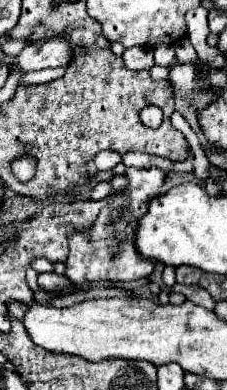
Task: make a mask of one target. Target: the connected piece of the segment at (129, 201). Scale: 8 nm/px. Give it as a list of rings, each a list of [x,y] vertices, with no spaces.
[[[127,167],[123,177],[127,179],[127,185],[121,191],[115,191],[105,199],[111,203],[105,209],[101,209],[91,231],[89,233],[71,233],[67,237],[71,253],[67,257],[65,275],[73,283],[103,281],[103,279],[135,281],[139,277],[149,277],[155,269],[155,263],[143,259],[135,247],[135,227],[137,227],[137,217],[141,219],[147,213],[149,201],[161,193],[167,173],[157,167],[149,167],[149,169]]]

